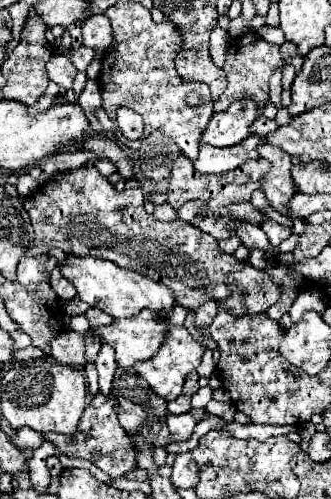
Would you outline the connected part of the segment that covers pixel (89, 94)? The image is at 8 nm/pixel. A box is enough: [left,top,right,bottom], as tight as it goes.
[78,80,103,133]

